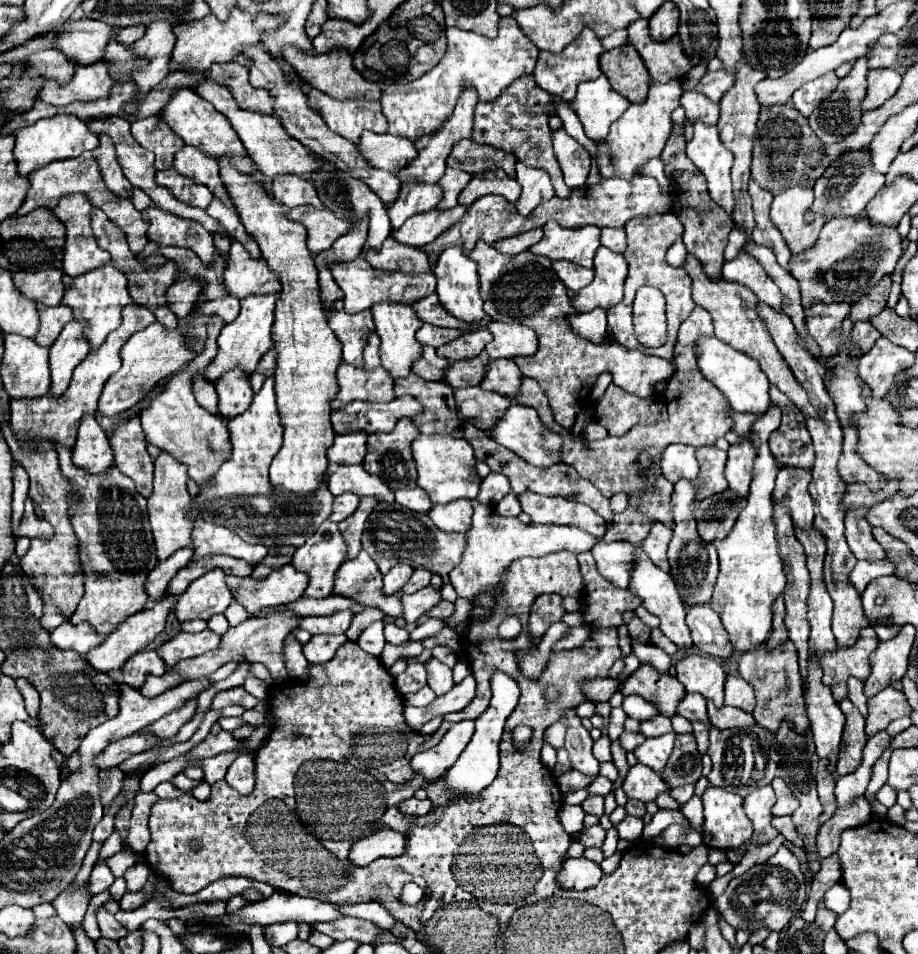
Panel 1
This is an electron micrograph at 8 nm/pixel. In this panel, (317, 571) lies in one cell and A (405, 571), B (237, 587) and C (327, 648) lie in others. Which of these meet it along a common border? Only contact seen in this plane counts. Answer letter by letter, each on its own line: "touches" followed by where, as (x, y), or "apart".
A: apart
B: touches (306, 574)
C: apart

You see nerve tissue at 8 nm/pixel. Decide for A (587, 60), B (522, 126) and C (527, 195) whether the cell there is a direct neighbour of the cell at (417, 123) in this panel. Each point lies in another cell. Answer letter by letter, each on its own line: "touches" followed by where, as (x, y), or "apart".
A: touches (535, 62)
B: touches (504, 89)
C: apart

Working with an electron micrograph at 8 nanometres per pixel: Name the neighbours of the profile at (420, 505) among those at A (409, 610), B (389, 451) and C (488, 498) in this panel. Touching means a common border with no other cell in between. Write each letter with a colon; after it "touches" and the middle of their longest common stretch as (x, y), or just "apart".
A: apart
B: touches (405, 487)
C: apart

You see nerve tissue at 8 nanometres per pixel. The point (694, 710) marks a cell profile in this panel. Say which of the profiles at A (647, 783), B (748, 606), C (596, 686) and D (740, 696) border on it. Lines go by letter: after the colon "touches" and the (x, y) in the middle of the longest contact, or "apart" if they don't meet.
A: apart
B: apart
C: apart
D: apart

